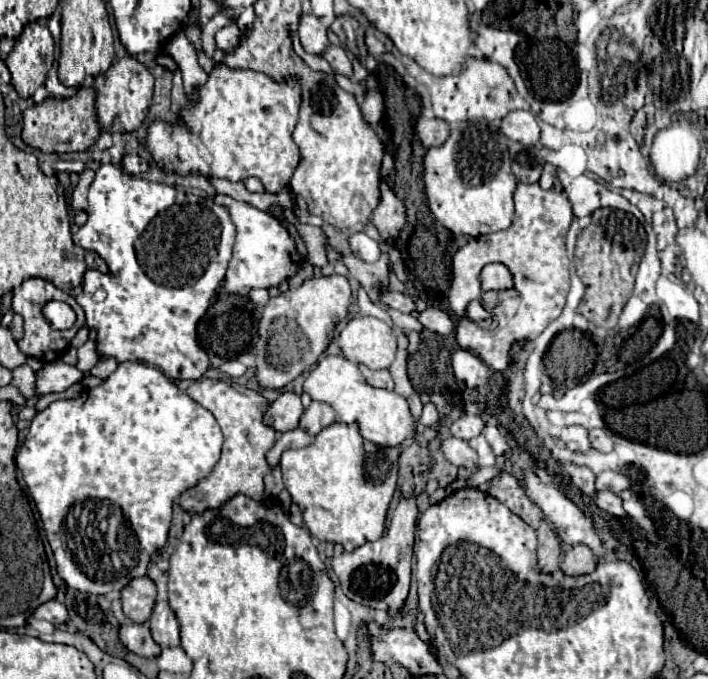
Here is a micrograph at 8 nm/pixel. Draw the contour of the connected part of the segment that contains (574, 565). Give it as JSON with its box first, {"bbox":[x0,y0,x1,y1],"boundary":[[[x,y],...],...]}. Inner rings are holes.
{"bbox":[561,545,595,575],"boundary":[[[575,545],[565,553],[565,559],[561,563],[561,571],[565,575],[585,575],[595,571],[595,555],[585,545]]]}

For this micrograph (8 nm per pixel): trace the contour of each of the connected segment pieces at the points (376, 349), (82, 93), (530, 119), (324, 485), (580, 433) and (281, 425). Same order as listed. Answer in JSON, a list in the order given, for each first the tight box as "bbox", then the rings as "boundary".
[{"bbox":[337,317,397,369],"boundary":[[[353,317],[339,333],[337,345],[351,363],[363,363],[369,369],[387,369],[397,353],[393,329],[375,317]]]},{"bbox":[23,87,101,153],"boundary":[[[81,87],[69,99],[49,99],[23,111],[23,141],[43,153],[87,151],[101,135],[95,113],[95,89]]]},{"bbox":[501,111,539,147],"boundary":[[[509,111],[501,119],[501,131],[507,139],[519,141],[525,147],[539,143],[539,125],[531,111]]]},{"bbox":[281,423,399,551],"boundary":[[[333,423],[309,447],[285,451],[281,473],[293,503],[303,511],[303,521],[319,541],[339,543],[353,551],[365,541],[375,541],[385,531],[385,517],[397,483],[399,447],[377,447],[359,435],[357,425]]]},{"bbox":[559,425,589,451],"boundary":[[[569,425],[559,431],[559,439],[565,443],[565,447],[573,451],[587,451],[589,449],[589,433],[581,425]]]},{"bbox":[263,393,303,431],"boundary":[[[281,393],[267,409],[263,421],[265,425],[273,427],[275,431],[293,431],[299,425],[303,415],[303,405],[297,393]]]}]

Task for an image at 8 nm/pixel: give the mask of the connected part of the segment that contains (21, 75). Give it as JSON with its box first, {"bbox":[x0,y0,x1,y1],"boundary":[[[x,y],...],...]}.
{"bbox":[5,23,55,97],"boundary":[[[29,23],[17,37],[5,63],[11,71],[11,83],[21,97],[31,97],[45,83],[55,59],[53,51],[53,37],[45,25]]]}

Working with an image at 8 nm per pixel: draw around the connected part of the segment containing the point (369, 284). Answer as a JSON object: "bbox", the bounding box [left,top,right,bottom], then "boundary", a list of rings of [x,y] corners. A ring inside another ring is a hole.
{"bbox":[345,247,397,301],"boundary":[[[391,247],[387,253],[381,253],[377,263],[365,263],[357,257],[347,255],[345,265],[351,271],[351,275],[367,289],[371,301],[379,301],[379,291],[375,289],[375,285],[381,283],[383,287],[387,287],[387,283],[389,283],[389,263],[393,263],[395,257],[397,257],[397,251]]]}

